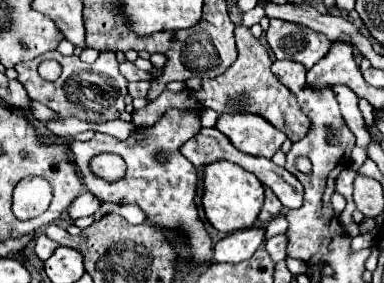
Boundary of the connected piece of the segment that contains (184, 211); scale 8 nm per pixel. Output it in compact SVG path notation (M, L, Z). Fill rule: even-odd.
M171 109L153 127L135 129L127 141L117 141L111 135L95 133L91 141L85 141L85 143L73 141L71 151L75 155L75 165L83 173L83 183L89 193L93 193L99 201L139 205L153 225L167 229L167 231L181 231L189 241L189 253L193 257L193 263L207 265L209 259L213 257L213 249L211 249L211 239L207 231L197 217L197 207L195 207L197 171L193 163L179 153L179 147L187 139L191 139L199 129L201 129L201 121L197 113L185 113L185 111ZM157 151L163 151L167 155L167 163L159 163L155 159ZM101 153L117 153L125 159L127 171L123 179L109 183L91 171L91 159Z

